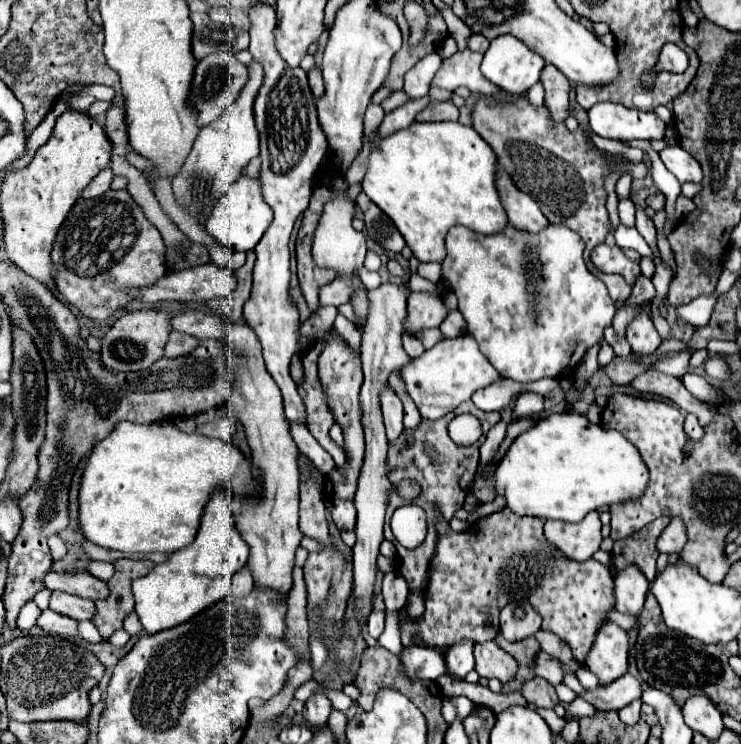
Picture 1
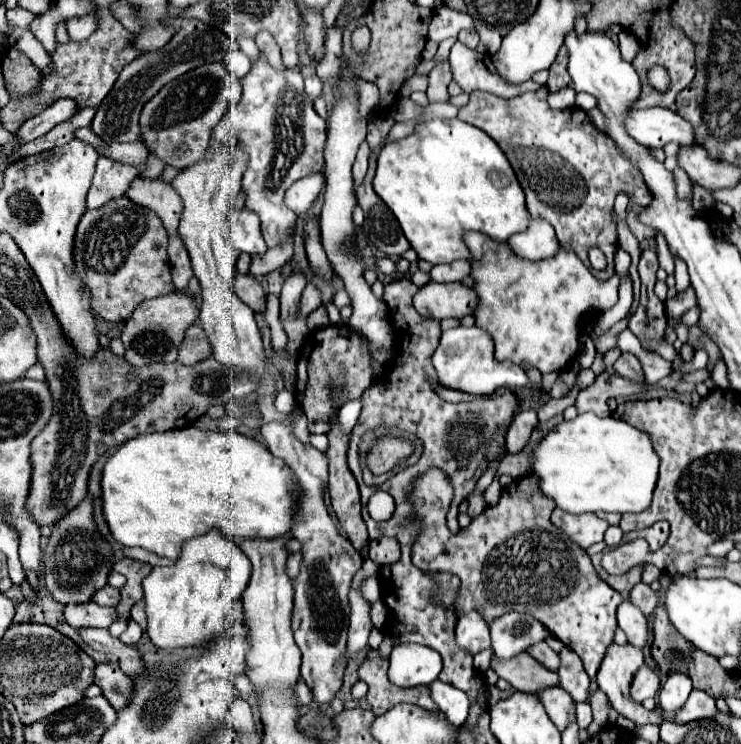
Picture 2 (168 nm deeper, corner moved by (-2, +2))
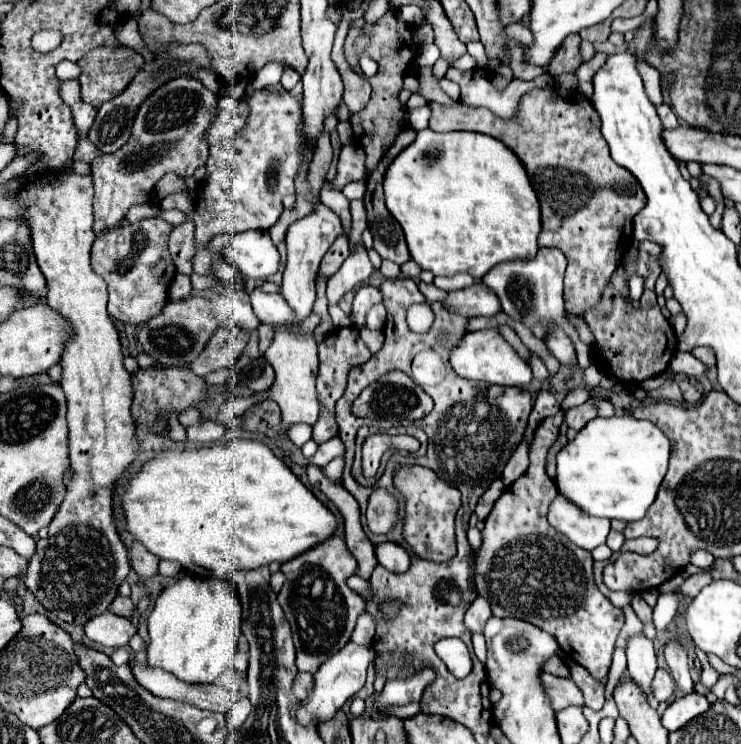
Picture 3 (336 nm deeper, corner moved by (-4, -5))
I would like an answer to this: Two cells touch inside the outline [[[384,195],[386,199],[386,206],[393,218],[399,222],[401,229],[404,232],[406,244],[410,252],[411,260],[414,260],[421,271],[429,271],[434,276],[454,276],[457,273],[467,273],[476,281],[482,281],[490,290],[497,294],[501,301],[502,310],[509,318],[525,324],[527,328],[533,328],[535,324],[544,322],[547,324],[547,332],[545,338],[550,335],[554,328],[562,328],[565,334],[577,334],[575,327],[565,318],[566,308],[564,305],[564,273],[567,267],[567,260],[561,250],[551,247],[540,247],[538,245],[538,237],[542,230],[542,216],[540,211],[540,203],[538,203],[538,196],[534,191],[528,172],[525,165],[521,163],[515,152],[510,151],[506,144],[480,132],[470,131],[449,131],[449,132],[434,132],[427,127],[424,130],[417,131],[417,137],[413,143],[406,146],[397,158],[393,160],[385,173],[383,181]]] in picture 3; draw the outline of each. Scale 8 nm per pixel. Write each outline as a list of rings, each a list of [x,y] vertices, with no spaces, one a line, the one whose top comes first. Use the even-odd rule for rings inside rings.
[[[429,127],[419,130],[413,143],[406,146],[397,158],[393,160],[393,163],[390,164],[384,176],[383,188],[386,206],[393,218],[399,222],[404,232],[411,260],[417,263],[421,271],[432,272],[435,277],[451,277],[457,273],[467,273],[476,278],[477,282],[482,281],[485,274],[492,270],[493,267],[496,267],[497,264],[513,262],[515,260],[533,260],[536,258],[537,251],[540,250],[538,237],[542,230],[542,216],[538,196],[534,191],[528,172],[515,152],[510,151],[510,148],[506,147],[506,144],[492,138],[492,136],[470,131],[434,132]]]
[[[540,247],[536,258],[529,261],[515,260],[497,264],[482,278],[490,290],[497,294],[501,301],[502,310],[509,318],[525,324],[527,328],[533,328],[535,324],[544,322],[547,324],[545,338],[550,335],[554,328],[562,328],[565,334],[577,334],[575,327],[565,318],[566,308],[564,305],[564,273],[567,260],[561,250],[551,247]]]

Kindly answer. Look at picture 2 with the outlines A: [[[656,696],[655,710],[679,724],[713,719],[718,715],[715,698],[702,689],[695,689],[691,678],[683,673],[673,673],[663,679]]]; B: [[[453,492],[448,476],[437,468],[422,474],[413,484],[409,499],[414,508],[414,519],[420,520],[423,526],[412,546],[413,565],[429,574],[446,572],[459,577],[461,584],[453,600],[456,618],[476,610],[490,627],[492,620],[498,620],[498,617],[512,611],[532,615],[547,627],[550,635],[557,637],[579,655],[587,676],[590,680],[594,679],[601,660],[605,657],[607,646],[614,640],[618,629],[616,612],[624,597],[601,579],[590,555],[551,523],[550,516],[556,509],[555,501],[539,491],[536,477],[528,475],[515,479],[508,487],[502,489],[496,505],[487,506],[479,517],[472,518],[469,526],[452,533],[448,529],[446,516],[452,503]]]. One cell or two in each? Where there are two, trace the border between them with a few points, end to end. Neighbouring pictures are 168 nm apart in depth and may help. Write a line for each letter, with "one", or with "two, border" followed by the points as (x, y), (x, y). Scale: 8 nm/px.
A: two, border (693, 687), (684, 703), (673, 719)
B: one

